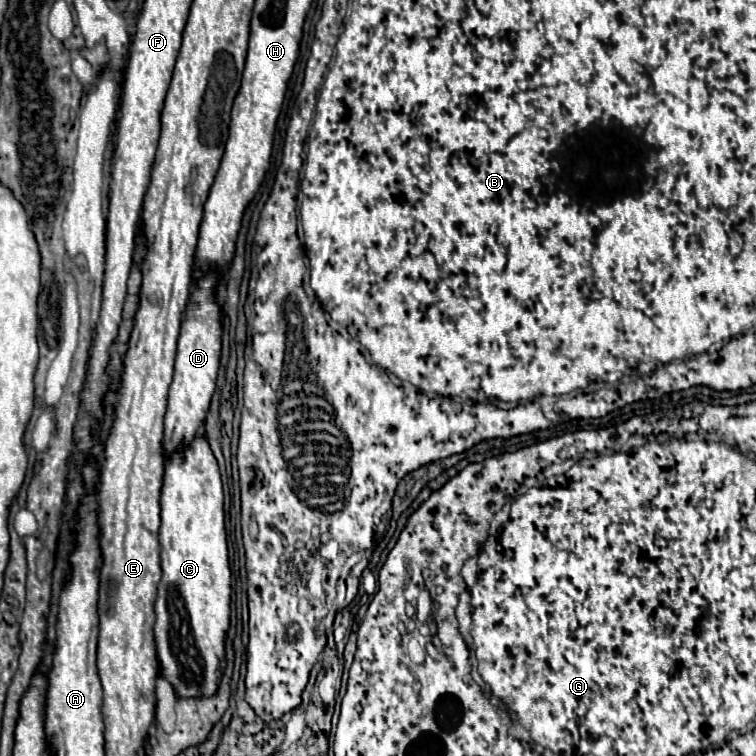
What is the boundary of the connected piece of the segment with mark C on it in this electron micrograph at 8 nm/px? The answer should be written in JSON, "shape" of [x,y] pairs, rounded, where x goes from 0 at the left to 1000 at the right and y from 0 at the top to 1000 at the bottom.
{"shape":[[[258,579],[247,590],[247,598],[234,598],[221,611],[210,683],[216,762],[205,794],[205,854],[213,894],[229,907],[237,923],[274,923],[287,915],[298,889],[306,754],[298,712],[295,643],[287,608],[271,579]]]}

